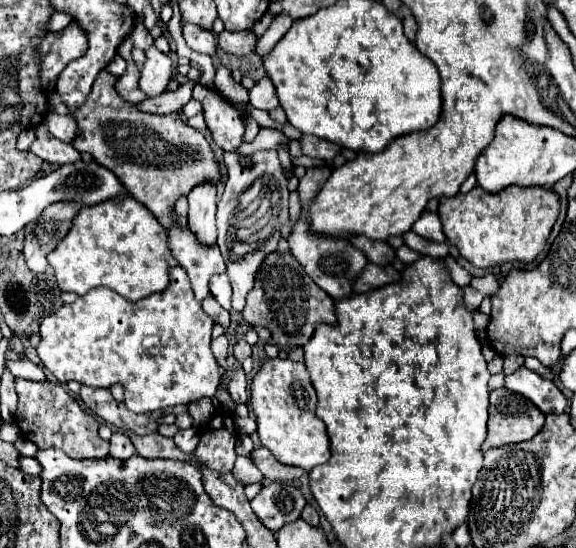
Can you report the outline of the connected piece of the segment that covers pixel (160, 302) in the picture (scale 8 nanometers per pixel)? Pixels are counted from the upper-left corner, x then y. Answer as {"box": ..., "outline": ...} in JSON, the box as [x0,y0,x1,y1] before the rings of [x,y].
{"box":[36,266,220,412],"outline":[[[182,266],[168,268],[170,286],[144,300],[130,302],[110,288],[94,288],[76,302],[62,306],[40,322],[40,344],[36,348],[44,368],[60,382],[76,380],[92,388],[122,384],[124,404],[132,412],[154,412],[176,404],[190,404],[200,398],[214,398],[220,384],[220,366],[210,350],[214,320],[194,298],[190,280]]]}

